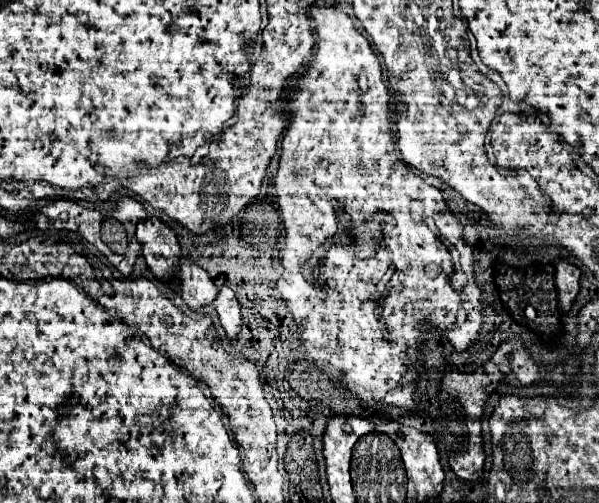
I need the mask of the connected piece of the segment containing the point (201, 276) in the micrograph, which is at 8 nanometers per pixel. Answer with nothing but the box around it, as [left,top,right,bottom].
[180,260,218,310]

